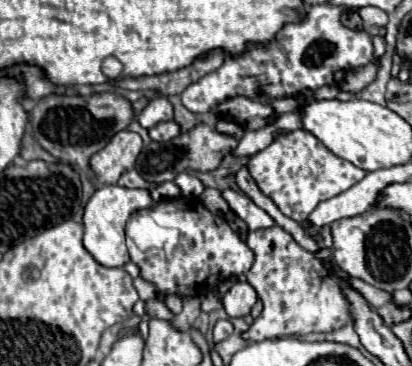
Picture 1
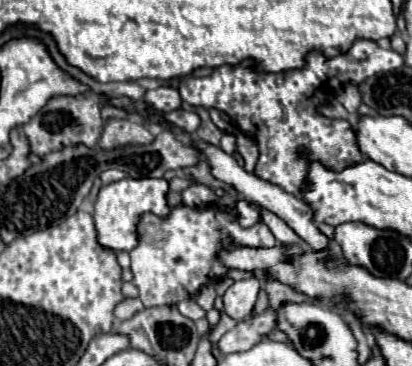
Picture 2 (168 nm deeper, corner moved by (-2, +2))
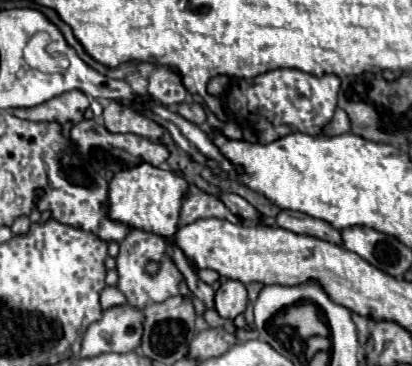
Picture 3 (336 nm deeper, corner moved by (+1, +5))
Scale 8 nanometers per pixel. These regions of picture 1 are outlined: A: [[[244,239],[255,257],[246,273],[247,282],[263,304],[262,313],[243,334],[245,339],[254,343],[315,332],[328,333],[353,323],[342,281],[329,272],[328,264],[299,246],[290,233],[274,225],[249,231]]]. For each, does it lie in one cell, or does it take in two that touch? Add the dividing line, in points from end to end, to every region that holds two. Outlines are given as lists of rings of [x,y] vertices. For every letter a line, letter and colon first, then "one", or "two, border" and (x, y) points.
A: one

